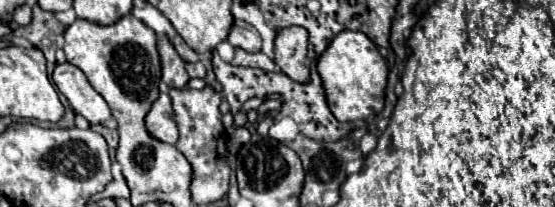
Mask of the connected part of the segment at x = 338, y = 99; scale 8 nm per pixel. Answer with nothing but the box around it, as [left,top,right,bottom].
[319,31,387,121]

